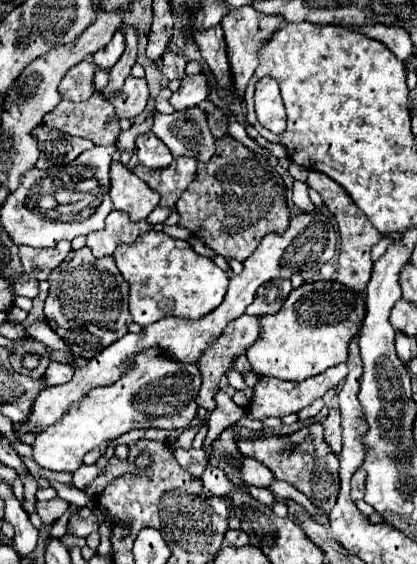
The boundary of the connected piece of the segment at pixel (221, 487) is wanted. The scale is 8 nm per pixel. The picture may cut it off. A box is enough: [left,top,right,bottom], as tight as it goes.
[202,464,236,496]

